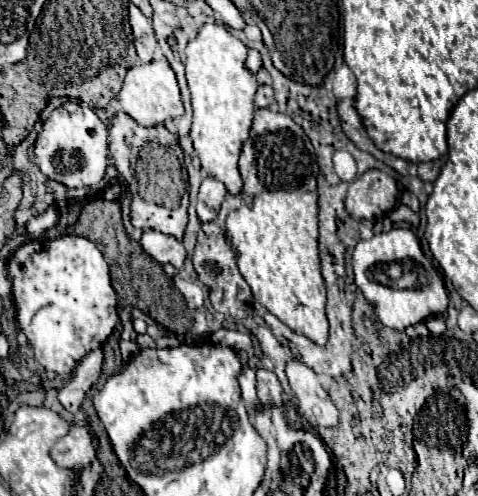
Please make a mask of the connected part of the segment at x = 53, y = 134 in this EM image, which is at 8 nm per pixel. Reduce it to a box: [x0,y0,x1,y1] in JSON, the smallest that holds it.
[34,101,108,187]

